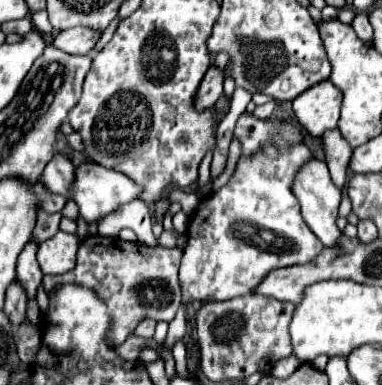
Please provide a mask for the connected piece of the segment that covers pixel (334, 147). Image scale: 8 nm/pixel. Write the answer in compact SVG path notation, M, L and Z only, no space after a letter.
M329 129L323 137L321 137L321 145L327 157L327 167L331 173L331 181L343 189L347 183L347 165L351 159L353 149L347 145L347 141L341 137L339 129Z

